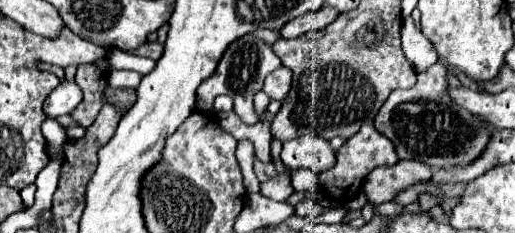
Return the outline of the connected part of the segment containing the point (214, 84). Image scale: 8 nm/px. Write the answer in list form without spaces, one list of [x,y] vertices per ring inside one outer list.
[[[252,33],[244,35],[242,39],[234,41],[222,55],[214,75],[210,79],[204,79],[202,85],[198,87],[198,103],[196,103],[196,109],[200,111],[210,111],[212,109],[212,101],[214,97],[218,95],[230,95],[232,101],[234,101],[234,113],[248,125],[256,123],[258,117],[254,113],[254,107],[252,107],[252,99],[254,99],[254,93],[262,89],[264,85],[264,79],[268,73],[272,73],[274,69],[278,69],[282,65],[282,61],[278,61],[278,57],[274,55],[272,51],[272,45],[268,45],[266,41],[254,37]]]

